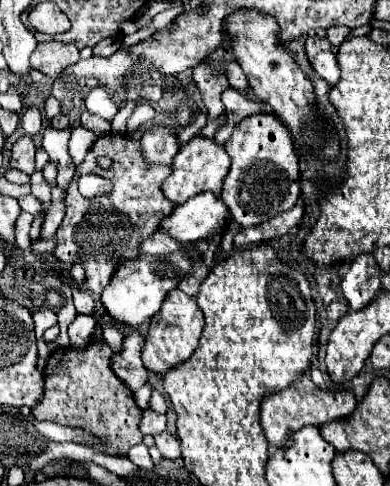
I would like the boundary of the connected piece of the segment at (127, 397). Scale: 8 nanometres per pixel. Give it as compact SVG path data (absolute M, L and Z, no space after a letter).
M91 342L89 348L57 348L43 372L45 396L33 406L37 420L51 420L69 428L81 428L99 440L93 448L111 456L125 458L129 448L143 442L139 422L143 410L137 406L133 392L113 374L109 366L111 348Z

